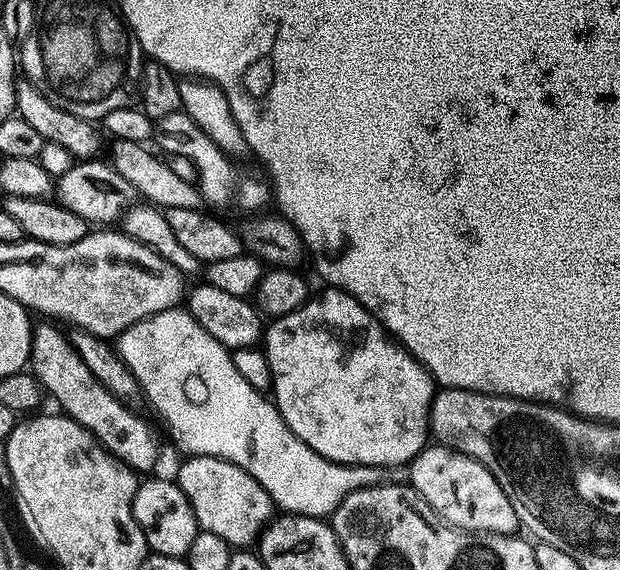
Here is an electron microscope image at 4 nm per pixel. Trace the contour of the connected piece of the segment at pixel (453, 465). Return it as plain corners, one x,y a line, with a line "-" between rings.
424,447
411,461
410,484
441,521
454,528
465,528
467,532
497,532
507,536
521,527
514,506
510,506
510,498
506,498
502,486
498,486
494,474
490,474
482,462
453,448
432,447

